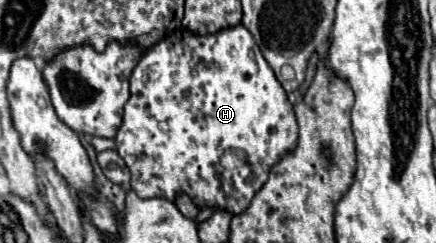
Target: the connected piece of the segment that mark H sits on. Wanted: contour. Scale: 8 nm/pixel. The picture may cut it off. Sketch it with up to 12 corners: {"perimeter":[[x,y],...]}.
{"perimeter":[[174,31],[114,141],[144,199],[238,215],[296,147],[252,33]]}

